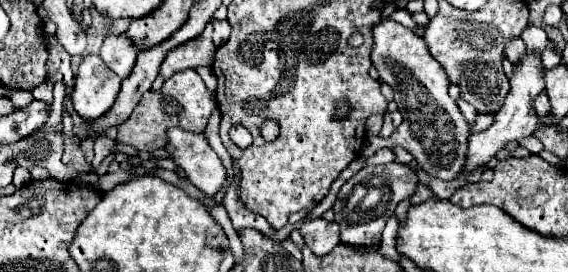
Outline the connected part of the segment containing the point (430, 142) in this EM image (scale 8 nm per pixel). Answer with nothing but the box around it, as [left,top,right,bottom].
[361,17,471,181]

